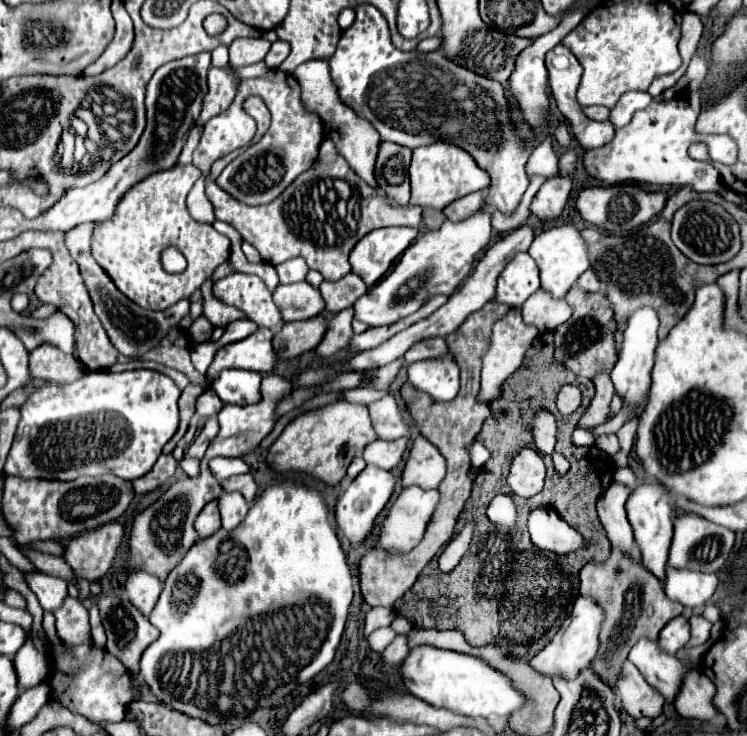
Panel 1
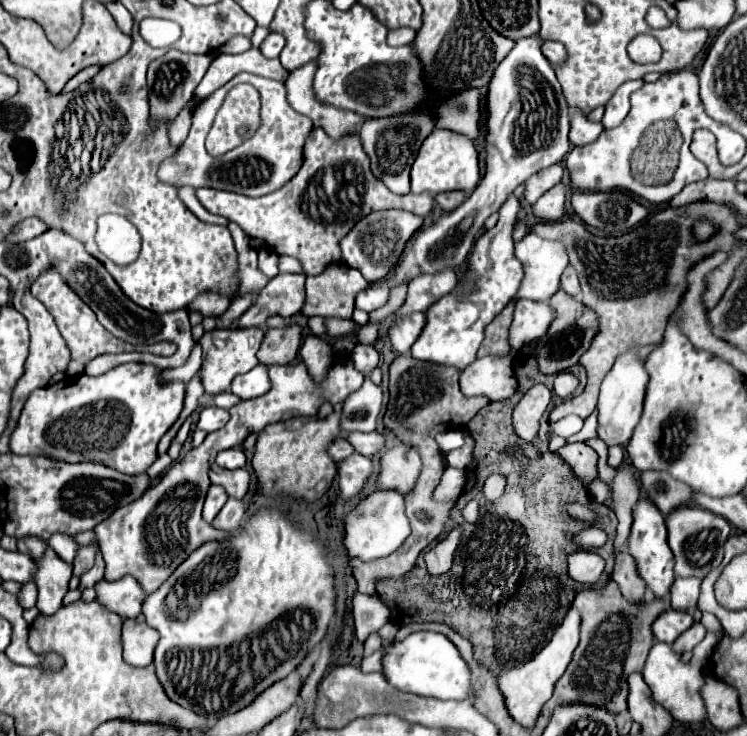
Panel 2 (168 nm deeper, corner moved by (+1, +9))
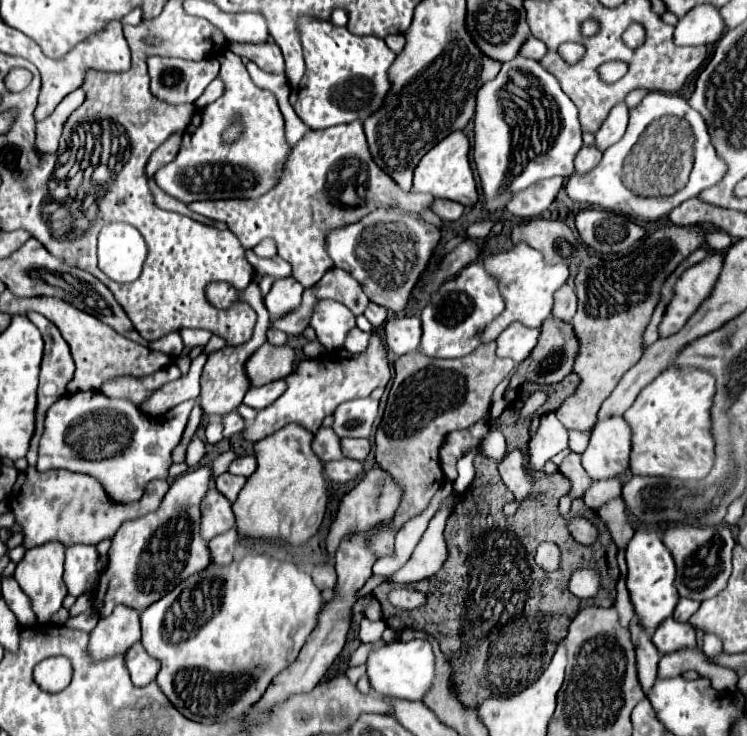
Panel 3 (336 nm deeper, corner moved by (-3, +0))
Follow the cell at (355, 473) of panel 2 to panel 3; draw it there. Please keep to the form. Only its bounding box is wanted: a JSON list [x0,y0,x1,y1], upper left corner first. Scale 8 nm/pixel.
[324,457,362,483]

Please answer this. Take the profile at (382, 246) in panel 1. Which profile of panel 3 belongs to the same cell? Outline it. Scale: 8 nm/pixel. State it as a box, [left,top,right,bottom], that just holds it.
[326,209,440,311]

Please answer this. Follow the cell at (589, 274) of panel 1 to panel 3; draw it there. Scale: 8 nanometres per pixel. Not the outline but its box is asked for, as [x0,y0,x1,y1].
[552,285,576,321]

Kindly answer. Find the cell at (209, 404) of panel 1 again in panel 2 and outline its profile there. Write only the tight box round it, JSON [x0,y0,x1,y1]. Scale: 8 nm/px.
[214,392,240,410]

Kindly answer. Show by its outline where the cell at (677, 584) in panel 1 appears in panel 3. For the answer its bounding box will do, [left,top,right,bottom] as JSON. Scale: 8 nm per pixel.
[674,599,700,621]

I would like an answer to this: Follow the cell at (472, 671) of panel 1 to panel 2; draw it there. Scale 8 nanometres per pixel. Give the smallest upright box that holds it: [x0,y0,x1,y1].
[382,630,470,700]

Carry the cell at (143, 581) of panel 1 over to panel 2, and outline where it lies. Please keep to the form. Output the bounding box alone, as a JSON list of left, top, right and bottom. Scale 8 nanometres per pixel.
[94,576,144,618]

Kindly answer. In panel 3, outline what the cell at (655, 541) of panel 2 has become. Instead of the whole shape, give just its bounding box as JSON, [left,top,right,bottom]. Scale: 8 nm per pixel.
[626,529,680,633]

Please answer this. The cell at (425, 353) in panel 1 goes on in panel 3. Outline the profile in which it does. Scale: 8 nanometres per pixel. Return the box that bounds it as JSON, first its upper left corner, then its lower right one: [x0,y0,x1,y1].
[384,317,422,357]

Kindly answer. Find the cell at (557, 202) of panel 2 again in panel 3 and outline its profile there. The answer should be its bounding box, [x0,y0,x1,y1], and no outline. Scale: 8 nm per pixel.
[564,93,728,221]

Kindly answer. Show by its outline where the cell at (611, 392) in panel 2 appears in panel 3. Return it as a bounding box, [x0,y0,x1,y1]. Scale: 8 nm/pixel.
[582,415,632,479]

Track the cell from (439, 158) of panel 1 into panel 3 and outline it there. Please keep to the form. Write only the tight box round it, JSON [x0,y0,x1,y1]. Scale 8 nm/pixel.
[412,131,478,207]

